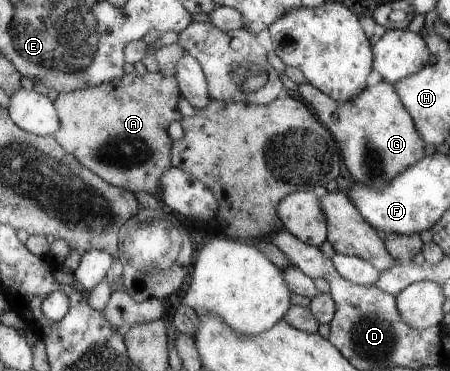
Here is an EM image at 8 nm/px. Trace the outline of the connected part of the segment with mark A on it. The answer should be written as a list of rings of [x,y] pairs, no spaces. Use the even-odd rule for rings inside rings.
[[[159,72],[142,76],[132,73],[112,83],[71,92],[59,91],[55,106],[61,125],[52,136],[79,165],[106,183],[134,195],[145,191],[157,197],[163,176],[170,171],[173,160],[171,145],[174,144],[165,129],[173,121],[181,122],[177,109],[179,97],[178,79]]]

